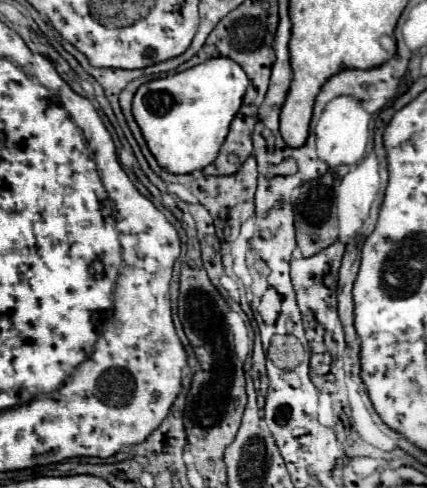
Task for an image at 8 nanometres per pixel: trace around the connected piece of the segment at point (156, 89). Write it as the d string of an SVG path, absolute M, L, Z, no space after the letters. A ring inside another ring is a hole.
M215 57L193 69L141 85L133 97L133 115L157 163L175 175L193 173L213 163L247 85L245 71L227 57Z

